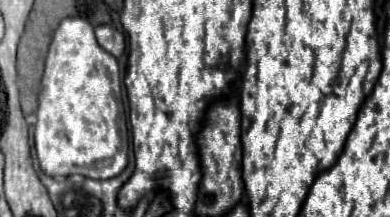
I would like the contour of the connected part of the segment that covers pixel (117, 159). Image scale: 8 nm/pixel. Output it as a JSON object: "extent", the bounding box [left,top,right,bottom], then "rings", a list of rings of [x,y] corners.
{"extent":[35,17,129,179],"rings":[[[81,17],[63,19],[49,45],[41,79],[35,123],[39,167],[49,177],[79,173],[91,179],[111,179],[127,167],[127,149],[129,141],[117,61],[99,47],[89,21]]]}

